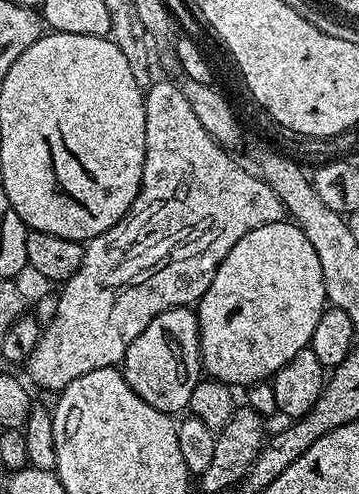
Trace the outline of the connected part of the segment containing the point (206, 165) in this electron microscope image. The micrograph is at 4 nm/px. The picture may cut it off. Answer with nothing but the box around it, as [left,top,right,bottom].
[25,80,285,391]

